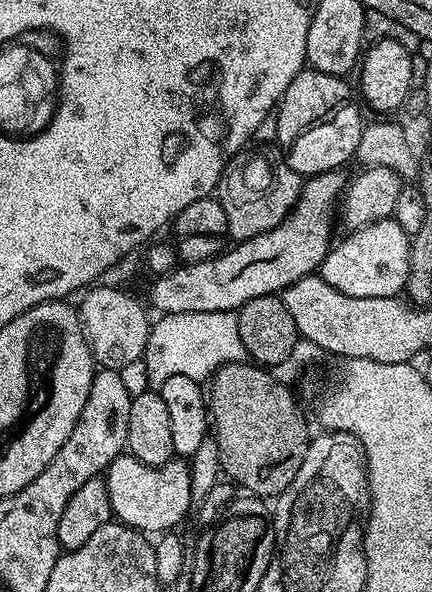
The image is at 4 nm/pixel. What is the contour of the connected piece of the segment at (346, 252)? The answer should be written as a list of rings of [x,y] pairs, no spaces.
[[[393,219],[377,221],[355,229],[342,242],[335,244],[320,266],[320,275],[344,295],[357,297],[396,297],[405,290],[408,279],[408,234],[400,231]]]

